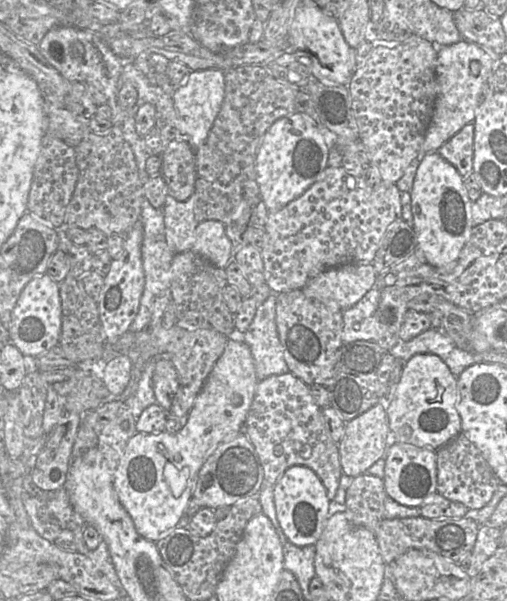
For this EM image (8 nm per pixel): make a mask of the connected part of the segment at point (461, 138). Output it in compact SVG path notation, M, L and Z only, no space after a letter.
M468 123L446 141L437 153L451 163L461 176L473 173L474 124Z

